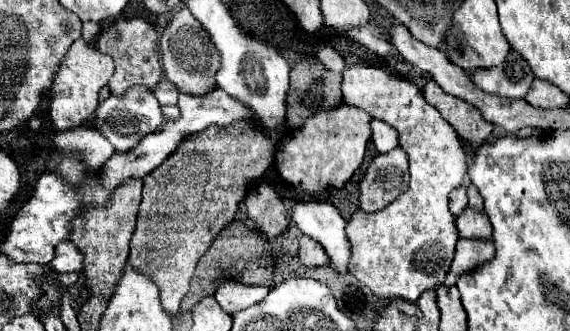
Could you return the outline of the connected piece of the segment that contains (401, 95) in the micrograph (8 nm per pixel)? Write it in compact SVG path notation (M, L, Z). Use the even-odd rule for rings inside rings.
M348 67L344 71L342 101L392 125L410 161L410 187L406 193L376 213L356 211L350 217L346 225L346 237L352 247L348 273L372 289L376 297L400 297L414 303L424 291L440 287L450 271L460 235L456 217L448 209L448 193L464 181L468 169L466 153L456 131L442 119L438 109L426 103L418 87L380 67Z

